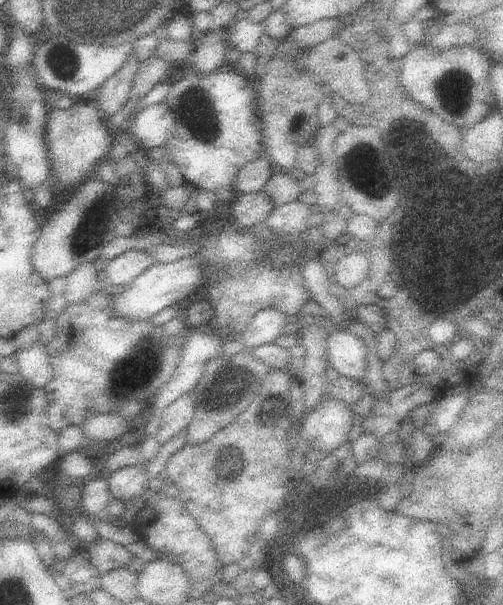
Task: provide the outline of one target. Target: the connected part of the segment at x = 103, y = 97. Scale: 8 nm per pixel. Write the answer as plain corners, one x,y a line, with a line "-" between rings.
133,52
121,69
96,91
96,100
105,122
105,118
113,117
126,106
138,67
139,63

